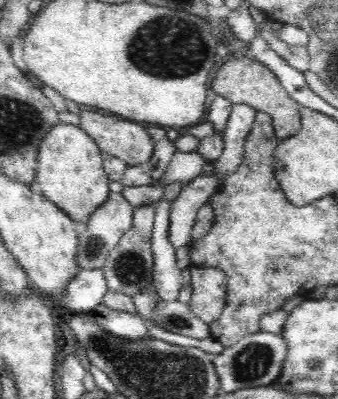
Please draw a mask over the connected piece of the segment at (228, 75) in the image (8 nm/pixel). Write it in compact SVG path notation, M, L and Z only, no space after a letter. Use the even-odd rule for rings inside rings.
M232 55L217 71L211 82L211 88L234 103L251 104L257 111L264 111L273 118L273 127L283 142L297 135L302 127L301 105L287 93L277 76L260 61L250 55Z

